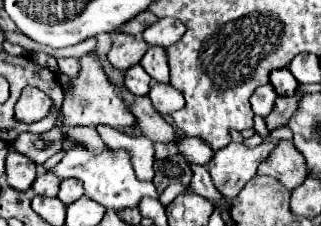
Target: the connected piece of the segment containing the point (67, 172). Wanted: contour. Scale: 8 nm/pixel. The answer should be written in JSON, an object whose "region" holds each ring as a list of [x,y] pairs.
{"region":[[[74,142],[74,144],[66,146],[64,158],[52,168],[52,172],[60,178],[82,180],[88,198],[94,198],[96,202],[100,202],[106,208],[120,210],[120,208],[138,206],[142,196],[154,196],[156,198],[156,188],[152,186],[152,182],[140,182],[134,174],[134,168],[132,168],[130,160],[132,160],[132,156],[130,156],[128,150],[106,148],[104,152],[94,154],[84,144]]]}

